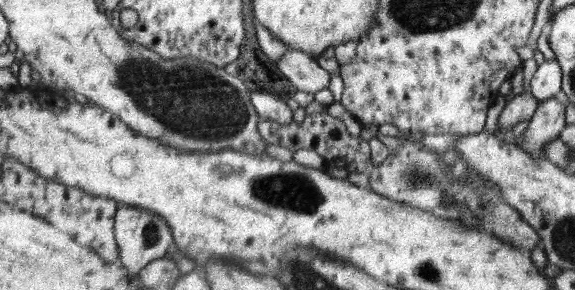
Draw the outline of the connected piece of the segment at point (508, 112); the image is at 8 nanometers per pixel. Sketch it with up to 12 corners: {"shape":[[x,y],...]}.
{"shape":[[521,93],[505,104],[497,133],[511,138],[511,128],[529,121],[538,99]]}

